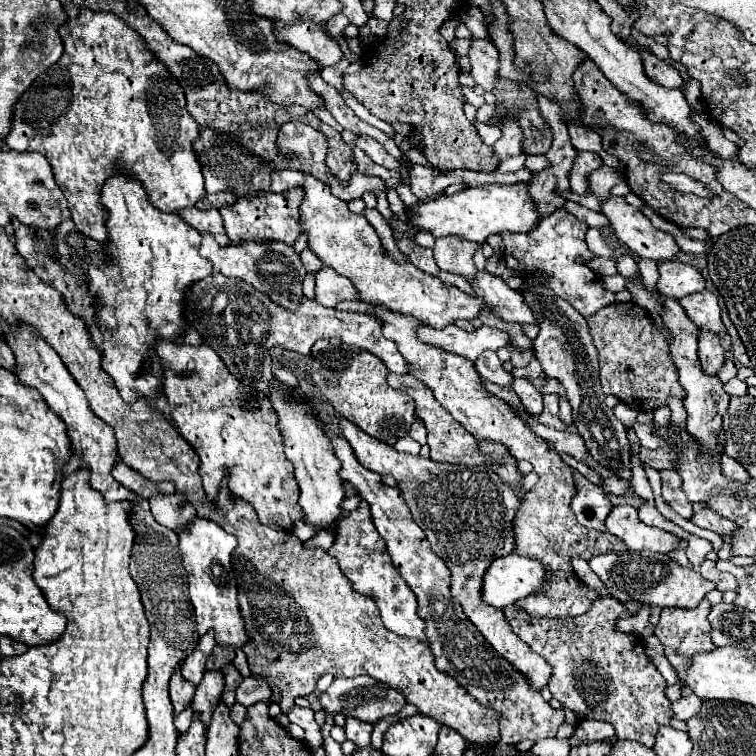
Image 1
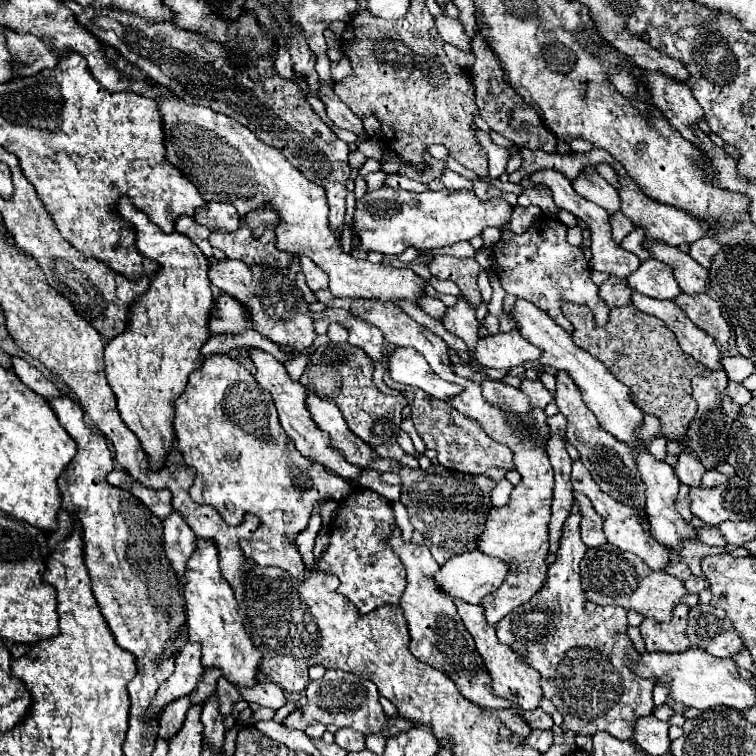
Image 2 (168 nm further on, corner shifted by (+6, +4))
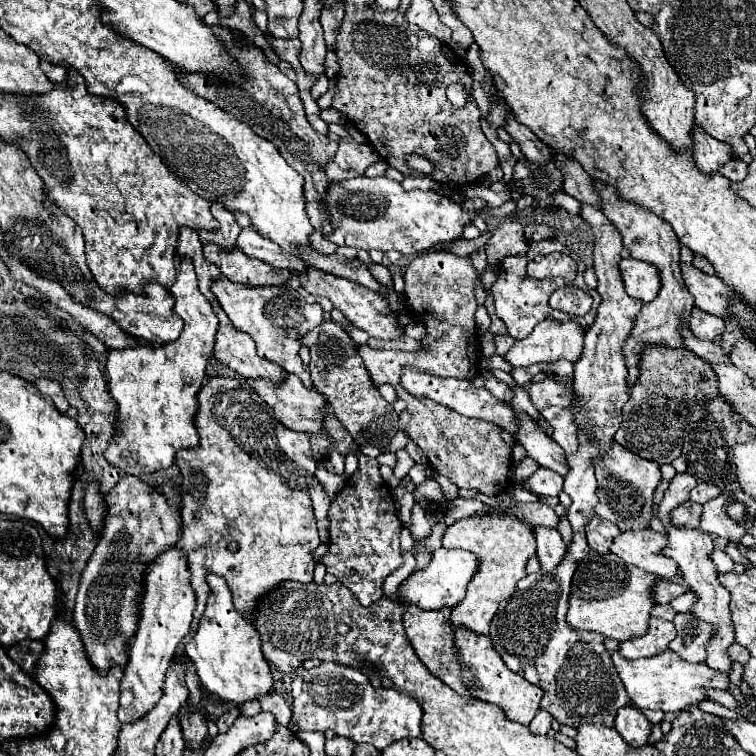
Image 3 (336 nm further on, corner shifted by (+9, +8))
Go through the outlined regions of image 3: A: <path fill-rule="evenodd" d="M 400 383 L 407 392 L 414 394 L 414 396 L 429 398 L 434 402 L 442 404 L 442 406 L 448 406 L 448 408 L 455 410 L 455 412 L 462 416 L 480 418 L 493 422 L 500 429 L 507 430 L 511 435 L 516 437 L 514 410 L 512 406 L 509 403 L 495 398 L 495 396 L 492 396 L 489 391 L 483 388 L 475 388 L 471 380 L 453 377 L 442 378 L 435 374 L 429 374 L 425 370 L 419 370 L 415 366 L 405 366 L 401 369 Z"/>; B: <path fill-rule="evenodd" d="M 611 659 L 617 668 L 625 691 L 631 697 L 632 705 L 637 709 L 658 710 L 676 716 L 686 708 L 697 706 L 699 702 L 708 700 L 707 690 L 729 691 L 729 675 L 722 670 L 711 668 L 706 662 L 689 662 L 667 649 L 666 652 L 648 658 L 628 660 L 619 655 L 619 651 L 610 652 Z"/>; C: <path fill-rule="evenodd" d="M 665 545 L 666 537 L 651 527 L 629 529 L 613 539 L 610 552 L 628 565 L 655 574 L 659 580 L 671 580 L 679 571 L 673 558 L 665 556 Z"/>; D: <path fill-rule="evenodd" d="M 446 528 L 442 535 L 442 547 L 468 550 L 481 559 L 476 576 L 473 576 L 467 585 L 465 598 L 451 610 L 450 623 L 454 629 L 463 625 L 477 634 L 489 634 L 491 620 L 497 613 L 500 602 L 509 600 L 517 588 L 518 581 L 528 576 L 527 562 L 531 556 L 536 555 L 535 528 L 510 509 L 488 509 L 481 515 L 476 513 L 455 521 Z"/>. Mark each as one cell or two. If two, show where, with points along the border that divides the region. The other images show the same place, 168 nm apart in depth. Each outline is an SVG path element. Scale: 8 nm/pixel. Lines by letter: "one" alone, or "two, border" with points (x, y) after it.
A: one
B: one
C: one
D: one

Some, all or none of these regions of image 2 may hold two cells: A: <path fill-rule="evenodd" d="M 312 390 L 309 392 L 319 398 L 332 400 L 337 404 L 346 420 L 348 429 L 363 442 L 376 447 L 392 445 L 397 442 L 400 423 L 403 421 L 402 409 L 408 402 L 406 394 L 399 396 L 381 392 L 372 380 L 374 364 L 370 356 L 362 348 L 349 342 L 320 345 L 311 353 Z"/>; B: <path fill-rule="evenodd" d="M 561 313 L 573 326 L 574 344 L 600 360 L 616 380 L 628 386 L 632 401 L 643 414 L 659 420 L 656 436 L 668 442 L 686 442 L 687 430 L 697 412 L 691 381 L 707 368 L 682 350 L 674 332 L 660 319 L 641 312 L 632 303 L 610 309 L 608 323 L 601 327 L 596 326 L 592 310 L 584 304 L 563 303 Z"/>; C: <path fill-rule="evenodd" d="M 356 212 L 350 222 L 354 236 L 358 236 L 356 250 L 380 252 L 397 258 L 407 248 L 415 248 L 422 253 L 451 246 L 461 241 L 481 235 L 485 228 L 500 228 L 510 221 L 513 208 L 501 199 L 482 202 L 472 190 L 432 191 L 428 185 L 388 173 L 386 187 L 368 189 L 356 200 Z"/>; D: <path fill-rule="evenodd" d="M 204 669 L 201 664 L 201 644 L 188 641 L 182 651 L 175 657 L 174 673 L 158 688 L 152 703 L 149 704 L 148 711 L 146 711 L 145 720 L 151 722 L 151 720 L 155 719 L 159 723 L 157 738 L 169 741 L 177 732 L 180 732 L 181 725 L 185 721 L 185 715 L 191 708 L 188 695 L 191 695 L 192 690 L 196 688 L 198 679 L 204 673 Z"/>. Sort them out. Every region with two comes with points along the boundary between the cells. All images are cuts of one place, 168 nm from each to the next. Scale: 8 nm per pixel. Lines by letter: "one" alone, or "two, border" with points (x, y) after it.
A: one
B: one
C: two, border (386, 187), (416, 192), (428, 190)
D: two, border (187, 697), (184, 695), (174, 699), (163, 710), (157, 721)

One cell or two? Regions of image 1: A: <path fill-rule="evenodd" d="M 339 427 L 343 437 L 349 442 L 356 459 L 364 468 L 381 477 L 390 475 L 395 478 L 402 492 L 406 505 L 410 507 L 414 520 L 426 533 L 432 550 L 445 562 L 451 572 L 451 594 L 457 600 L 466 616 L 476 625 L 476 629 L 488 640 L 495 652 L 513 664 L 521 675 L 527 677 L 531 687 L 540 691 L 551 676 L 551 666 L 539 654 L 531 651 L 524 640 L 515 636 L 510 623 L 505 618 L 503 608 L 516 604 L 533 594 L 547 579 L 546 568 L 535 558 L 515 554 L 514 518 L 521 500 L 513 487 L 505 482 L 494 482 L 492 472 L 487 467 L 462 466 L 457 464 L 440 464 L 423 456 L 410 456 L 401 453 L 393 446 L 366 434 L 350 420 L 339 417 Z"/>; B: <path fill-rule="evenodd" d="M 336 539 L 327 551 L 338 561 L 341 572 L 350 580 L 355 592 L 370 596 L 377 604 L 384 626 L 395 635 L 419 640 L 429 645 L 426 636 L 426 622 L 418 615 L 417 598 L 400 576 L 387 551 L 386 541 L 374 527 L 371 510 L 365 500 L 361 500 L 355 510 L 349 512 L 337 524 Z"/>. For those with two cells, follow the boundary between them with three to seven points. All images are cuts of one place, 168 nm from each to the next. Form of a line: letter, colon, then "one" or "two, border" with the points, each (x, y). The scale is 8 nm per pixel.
A: two, border (514, 553), (498, 557), (485, 570), (481, 584), (481, 597), (489, 605), (502, 609)
B: one

